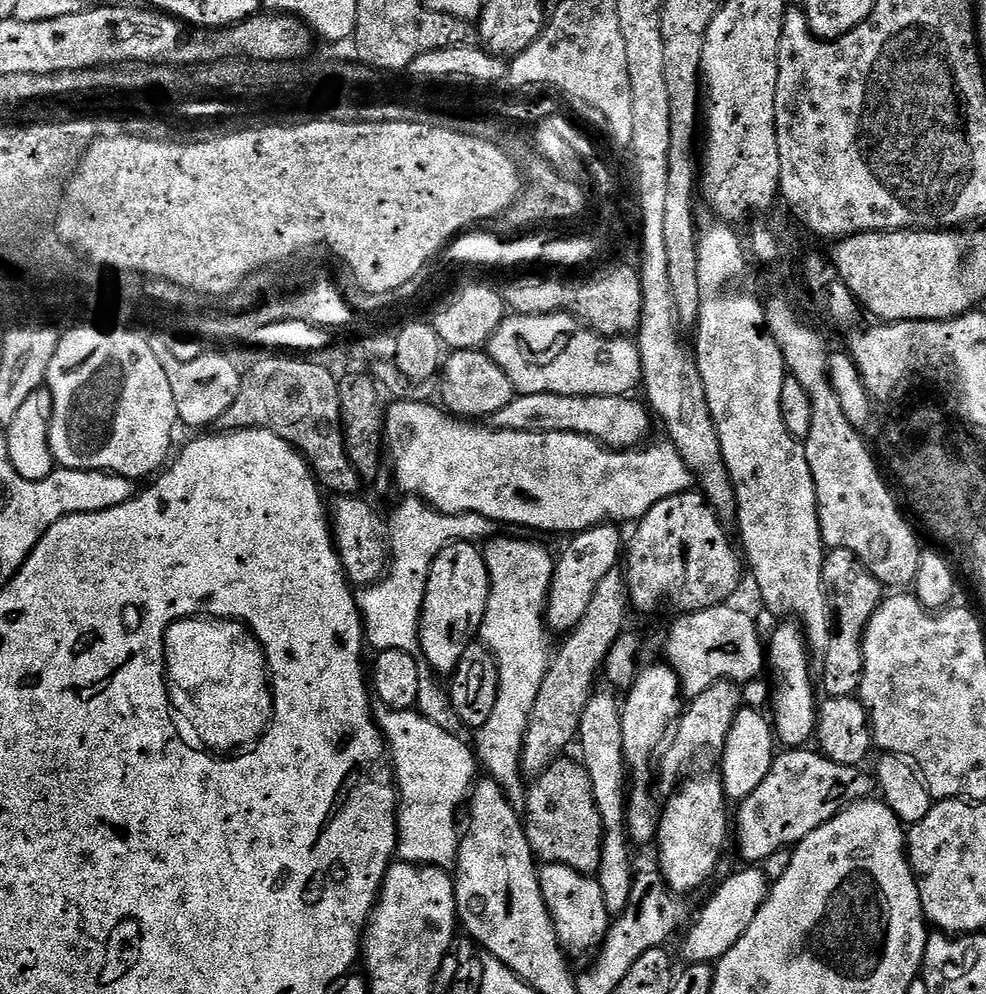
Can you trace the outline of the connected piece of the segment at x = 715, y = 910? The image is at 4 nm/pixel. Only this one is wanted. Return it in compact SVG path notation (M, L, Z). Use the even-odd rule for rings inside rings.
M744 866L741 872L728 876L716 888L716 893L708 900L708 905L700 912L696 921L691 921L684 940L684 956L688 964L712 964L718 962L746 934L750 922L758 910L768 901L770 881L756 866Z

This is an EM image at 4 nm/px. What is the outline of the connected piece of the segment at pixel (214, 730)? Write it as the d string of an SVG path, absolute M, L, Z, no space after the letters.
M239 620L174 621L164 635L164 670L173 709L188 719L189 726L200 735L199 743L213 753L232 754L255 745L272 723L268 659L251 628Z

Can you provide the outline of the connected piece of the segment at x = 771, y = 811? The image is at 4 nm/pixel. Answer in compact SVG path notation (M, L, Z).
M784 750L775 757L770 772L759 783L749 797L739 801L734 812L734 840L740 847L740 856L744 862L763 862L776 851L783 848L791 849L805 840L818 826L830 822L843 808L855 804L858 800L869 799L874 792L874 780L860 766L842 766L838 762L828 760L819 751L813 750Z

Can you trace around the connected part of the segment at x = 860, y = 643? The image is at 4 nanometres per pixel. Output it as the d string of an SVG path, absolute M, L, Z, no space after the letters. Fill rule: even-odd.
M828 548L825 551L822 582L831 597L834 621L830 650L826 650L826 658L822 665L824 671L822 692L828 698L856 696L860 691L864 673L864 631L868 628L874 610L878 610L880 605L882 585L868 573L868 567L860 561L858 554L854 554L854 550L845 548Z

